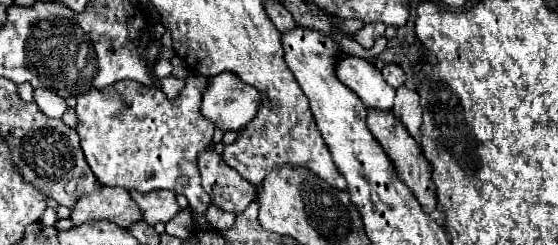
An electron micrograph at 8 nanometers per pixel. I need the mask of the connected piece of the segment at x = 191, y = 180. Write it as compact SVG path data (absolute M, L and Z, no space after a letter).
M188 76L190 82L184 86L184 90L170 100L162 90L160 84L154 82L152 86L144 86L134 80L126 82L116 82L114 86L108 86L106 90L88 90L86 94L80 94L76 100L76 132L80 136L80 144L86 156L86 162L90 164L96 180L102 186L120 186L126 190L138 190L138 192L150 192L150 190L174 190L176 194L184 194L198 216L198 224L204 226L208 224L206 220L206 210L210 206L210 196L204 192L200 178L198 178L198 166L196 158L200 152L210 146L212 134L214 134L214 124L206 120L198 106L200 106L200 96L206 86L204 76Z

